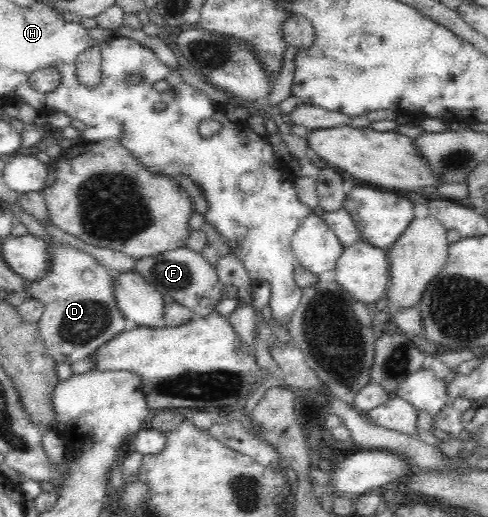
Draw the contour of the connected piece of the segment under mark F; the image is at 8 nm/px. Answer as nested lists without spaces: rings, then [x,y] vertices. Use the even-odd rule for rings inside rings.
[[[184,246],[135,259],[133,270],[163,295],[172,296],[176,302],[189,308],[194,319],[206,318],[211,313],[215,314],[217,302],[226,297],[222,295],[224,284],[218,281],[215,268],[210,266],[199,252]]]

